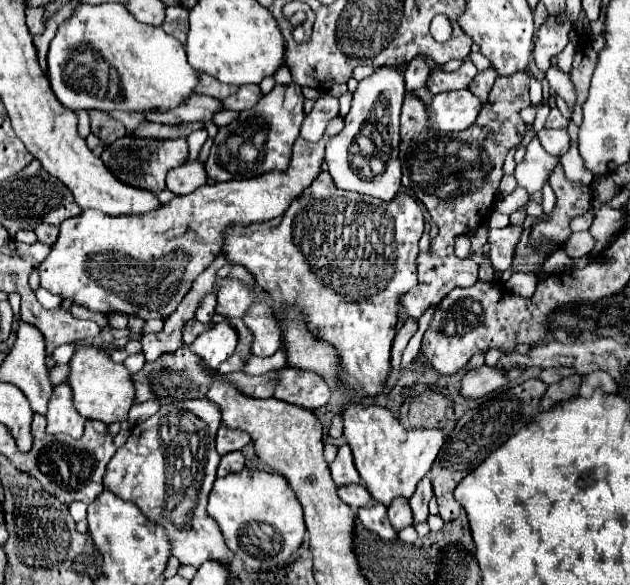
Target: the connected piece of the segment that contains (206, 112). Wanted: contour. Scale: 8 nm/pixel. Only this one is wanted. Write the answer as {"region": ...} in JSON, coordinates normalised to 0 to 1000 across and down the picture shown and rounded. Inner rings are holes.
{"region":[[[302,162],[295,166],[295,173],[289,173],[286,183],[276,183],[263,193],[232,193],[232,207],[244,207],[244,210],[270,210],[270,214],[289,214],[298,207],[324,207],[324,203],[337,203],[337,197],[352,186],[349,173],[330,162]]]}

